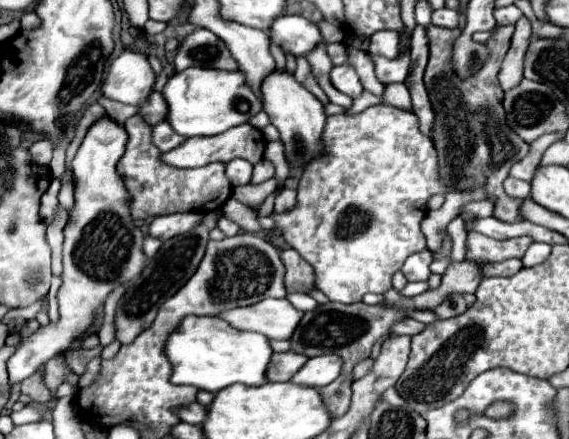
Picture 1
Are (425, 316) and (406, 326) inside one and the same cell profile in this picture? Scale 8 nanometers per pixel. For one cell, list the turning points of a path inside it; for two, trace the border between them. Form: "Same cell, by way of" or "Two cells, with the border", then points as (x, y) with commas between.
Two cells, with the border (407, 318), (415, 319), (416, 321), (424, 323), (425, 325)

